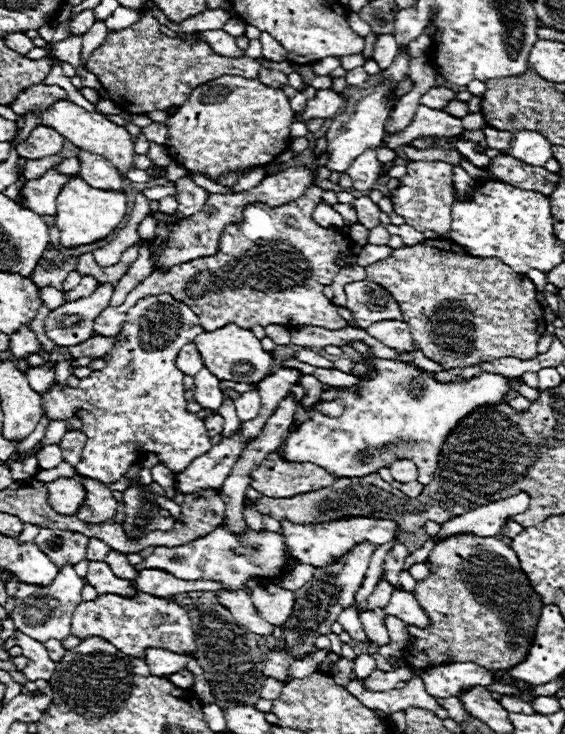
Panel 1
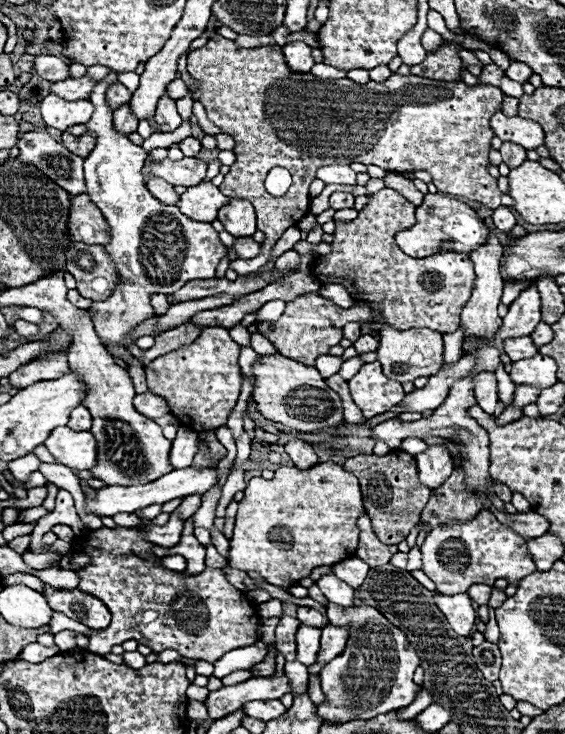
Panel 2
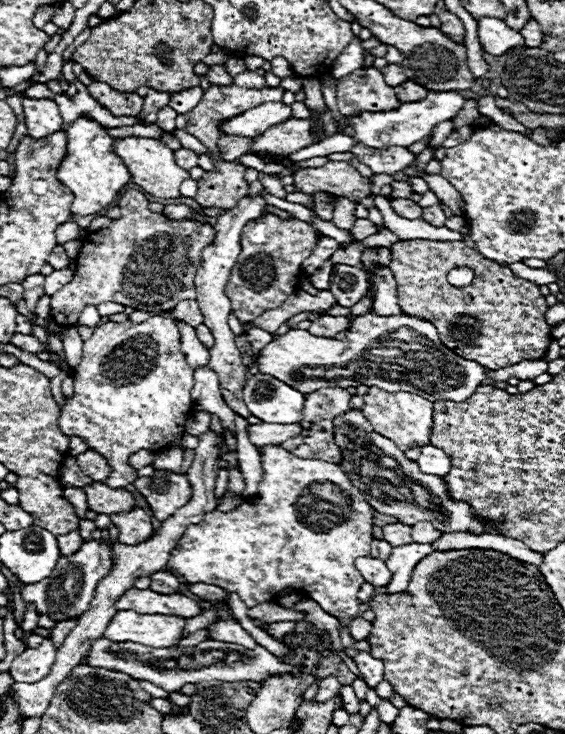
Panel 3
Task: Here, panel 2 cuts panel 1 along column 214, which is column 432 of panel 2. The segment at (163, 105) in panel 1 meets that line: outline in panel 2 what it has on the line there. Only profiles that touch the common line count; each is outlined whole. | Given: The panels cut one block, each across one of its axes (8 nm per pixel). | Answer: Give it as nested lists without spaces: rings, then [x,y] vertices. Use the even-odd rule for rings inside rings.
[[[448,44],[440,48],[438,52],[432,52],[426,56],[422,64],[412,66],[412,74],[424,74],[424,78],[448,78],[456,80],[460,78],[460,70],[464,68],[460,56],[458,56],[458,44]]]

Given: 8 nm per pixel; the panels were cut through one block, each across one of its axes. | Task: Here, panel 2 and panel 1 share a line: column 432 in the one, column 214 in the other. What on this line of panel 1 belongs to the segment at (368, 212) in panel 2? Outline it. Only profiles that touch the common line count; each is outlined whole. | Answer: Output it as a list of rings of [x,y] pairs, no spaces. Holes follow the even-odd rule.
[[[310,186],[298,200],[276,208],[250,204],[240,224],[226,226],[220,236],[218,254],[184,262],[168,272],[152,272],[126,296],[122,306],[102,310],[94,320],[94,336],[118,334],[126,322],[128,310],[138,300],[154,294],[170,294],[188,304],[194,314],[198,314],[206,332],[226,324],[238,324],[248,330],[256,324],[282,324],[288,328],[322,326],[328,330],[348,326],[336,312],[336,306],[322,294],[322,288],[332,284],[334,276],[340,272],[334,264],[336,256],[350,246],[350,238],[342,232],[312,222],[312,210],[322,202],[322,194],[324,190],[320,186]]]

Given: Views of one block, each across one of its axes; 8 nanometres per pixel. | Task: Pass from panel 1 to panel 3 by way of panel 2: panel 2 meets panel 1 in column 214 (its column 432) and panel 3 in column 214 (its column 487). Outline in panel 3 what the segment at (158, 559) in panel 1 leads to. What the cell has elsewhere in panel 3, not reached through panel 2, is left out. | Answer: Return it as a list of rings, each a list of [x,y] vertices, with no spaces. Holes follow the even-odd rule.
[[[266,446],[262,454],[264,476],[254,500],[246,500],[230,512],[210,512],[198,526],[190,526],[170,552],[164,570],[174,570],[186,584],[206,582],[236,592],[240,600],[252,608],[262,602],[272,602],[282,590],[302,590],[316,600],[322,610],[338,620],[356,618],[360,614],[358,592],[364,584],[362,574],[354,568],[354,560],[370,554],[374,508],[364,500],[364,494],[352,486],[338,464],[324,460],[298,458],[280,446]]]

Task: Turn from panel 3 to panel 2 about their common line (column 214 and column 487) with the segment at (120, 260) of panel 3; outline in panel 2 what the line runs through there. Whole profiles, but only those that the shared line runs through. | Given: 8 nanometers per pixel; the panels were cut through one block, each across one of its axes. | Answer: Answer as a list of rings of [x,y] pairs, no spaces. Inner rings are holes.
[[[426,194],[422,198],[422,204],[416,208],[418,222],[400,234],[396,234],[396,242],[404,254],[412,258],[426,258],[428,254],[436,254],[442,248],[444,250],[456,250],[460,254],[470,254],[470,250],[480,248],[480,244],[488,238],[488,230],[484,222],[478,218],[478,214],[468,208],[464,202],[440,194]],[[450,242],[450,244],[442,244]]]

